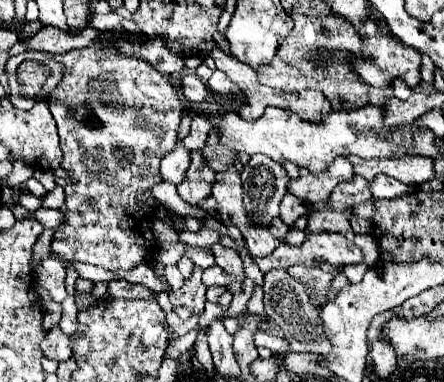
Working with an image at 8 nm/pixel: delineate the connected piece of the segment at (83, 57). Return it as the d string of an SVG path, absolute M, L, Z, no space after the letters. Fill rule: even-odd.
M106 30L100 32L90 46L54 56L56 62L64 64L64 78L50 92L50 112L58 124L60 148L64 152L62 168L66 168L68 176L76 180L76 184L64 188L64 224L56 230L52 252L60 260L94 264L104 270L130 270L140 262L154 260L152 254L156 240L152 238L153 221L148 214L142 213L138 194L154 200L150 186L162 182L162 178L158 178L158 166L162 156L174 150L178 142L178 126L184 114L184 102L176 86L148 62L116 50L114 38L118 36L120 34L116 30Z

